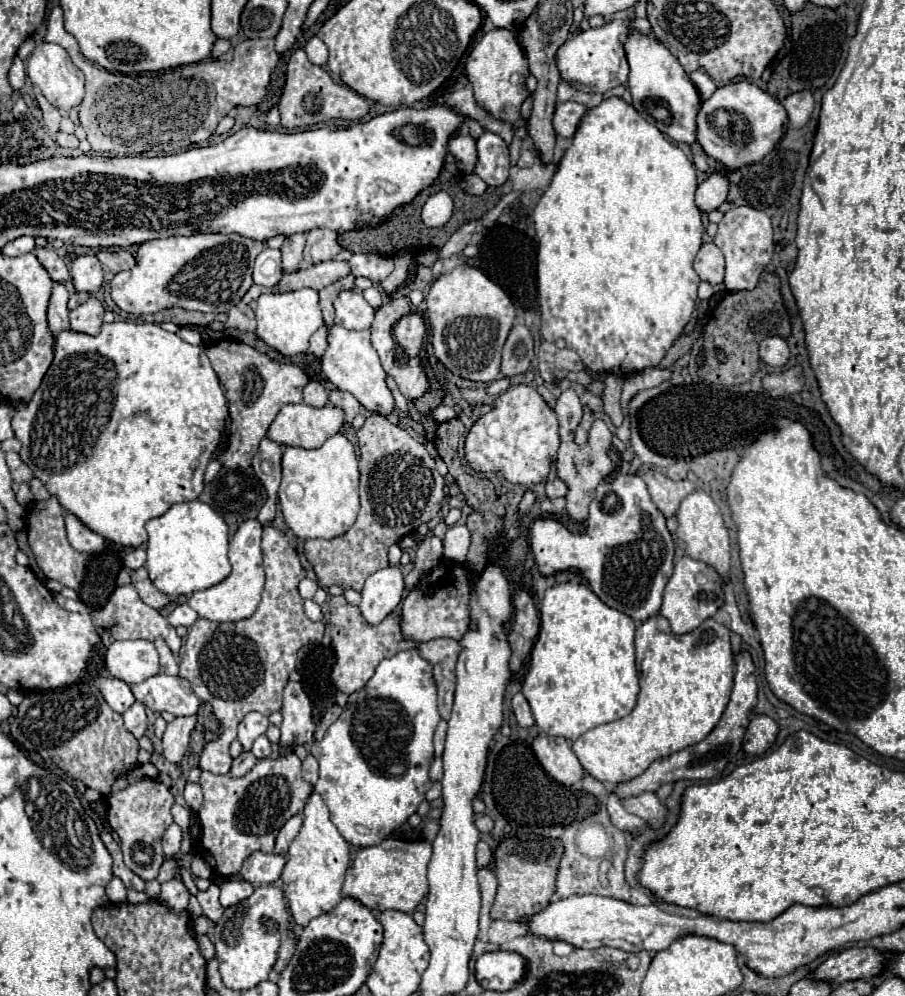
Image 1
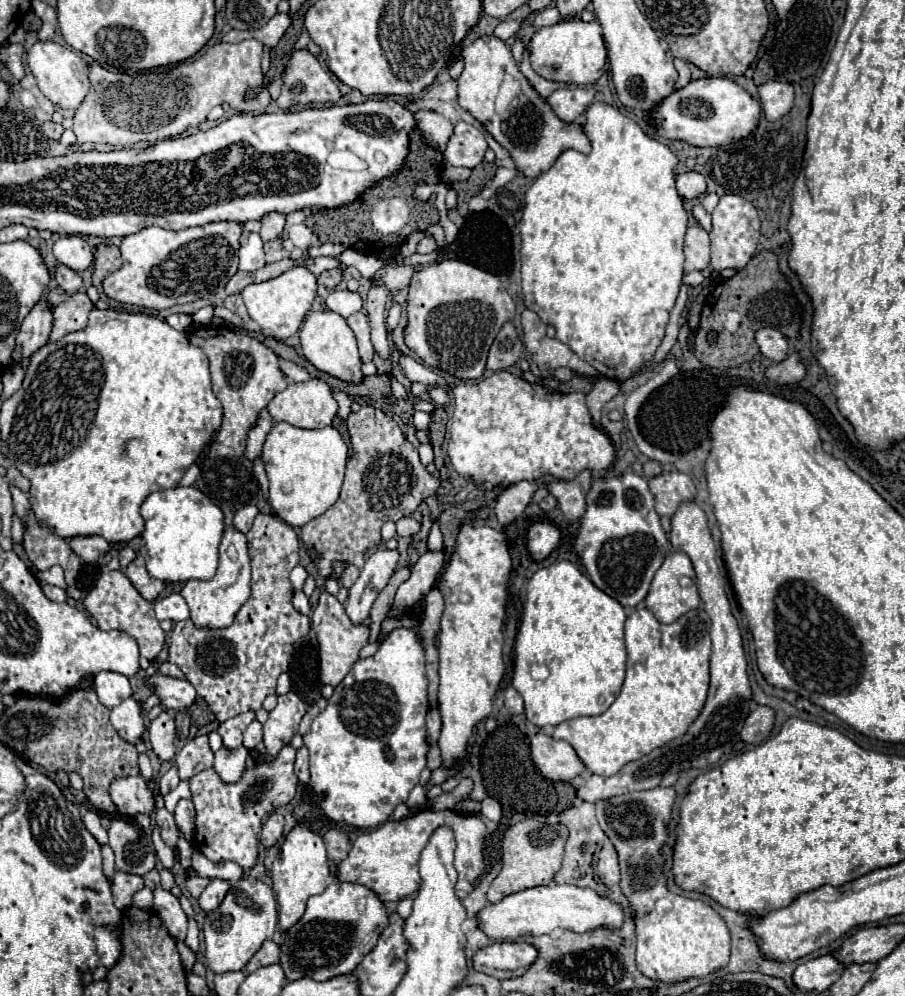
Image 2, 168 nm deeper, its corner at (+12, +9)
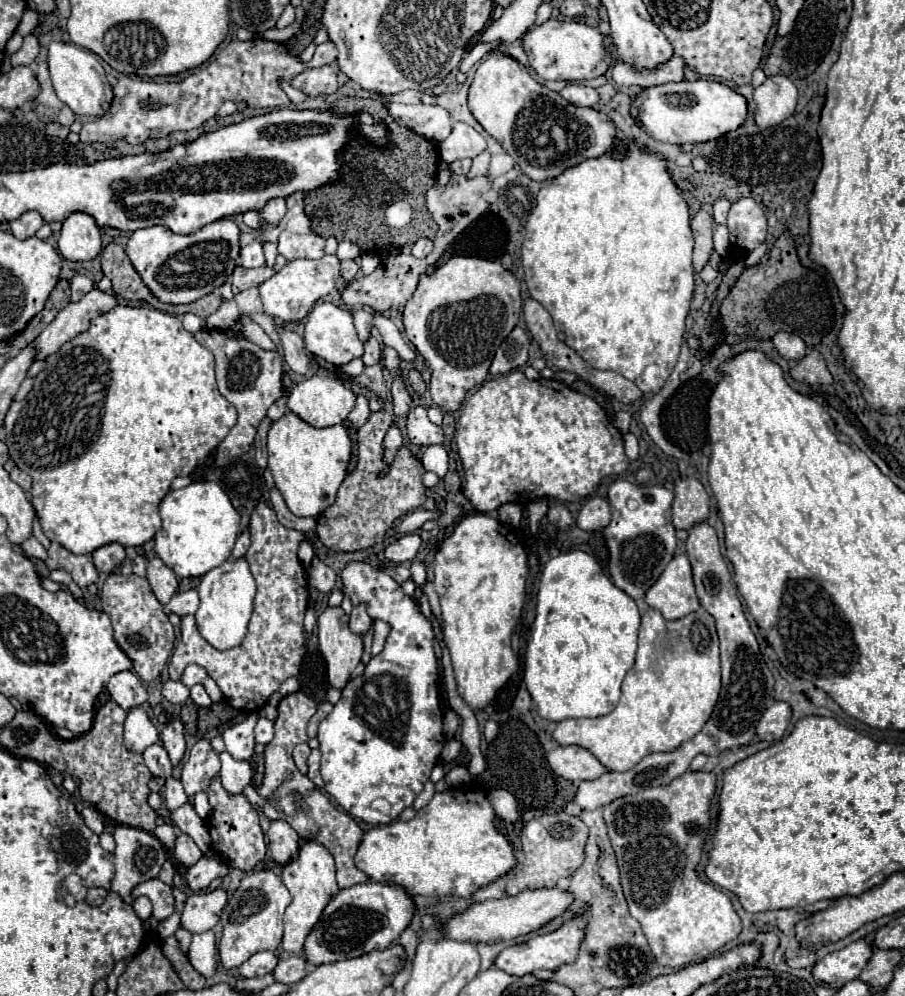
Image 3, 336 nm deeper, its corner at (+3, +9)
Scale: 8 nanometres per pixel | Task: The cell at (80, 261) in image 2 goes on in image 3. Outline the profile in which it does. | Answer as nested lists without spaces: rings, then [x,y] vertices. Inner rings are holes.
[[[73,213],[63,223],[59,251],[67,261],[91,261],[101,253],[101,231],[93,217]]]

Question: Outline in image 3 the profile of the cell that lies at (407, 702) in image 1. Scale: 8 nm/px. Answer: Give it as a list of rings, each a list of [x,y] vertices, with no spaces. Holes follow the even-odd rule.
[[[349,563],[345,569],[343,569],[343,593],[347,593],[353,601],[353,605],[357,603],[367,603],[367,612],[373,620],[387,621],[391,625],[391,633],[387,637],[387,643],[385,643],[385,649],[381,651],[377,656],[372,657],[369,661],[369,665],[365,667],[363,675],[361,677],[355,677],[351,679],[345,689],[343,689],[343,695],[339,699],[339,703],[335,705],[335,709],[319,723],[319,733],[317,733],[317,739],[319,739],[319,751],[323,753],[321,757],[321,777],[325,781],[325,791],[355,819],[359,821],[365,821],[369,825],[387,825],[391,821],[395,821],[399,817],[399,813],[405,809],[405,807],[411,807],[415,797],[423,791],[423,785],[429,781],[429,775],[431,775],[431,769],[438,763],[439,755],[443,749],[443,713],[439,706],[439,691],[437,691],[437,681],[439,681],[439,671],[437,671],[437,657],[433,653],[433,629],[429,625],[429,621],[419,613],[419,607],[415,601],[411,601],[403,591],[401,591],[401,585],[391,577],[387,575],[385,571],[379,571],[379,569],[373,569],[369,563]]]

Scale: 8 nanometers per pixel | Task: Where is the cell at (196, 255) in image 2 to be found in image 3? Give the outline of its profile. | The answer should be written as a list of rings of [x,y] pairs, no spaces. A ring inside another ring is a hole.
[[[221,219],[201,227],[189,235],[177,235],[169,227],[155,225],[135,231],[125,253],[147,289],[161,301],[171,305],[193,303],[229,281],[239,259],[239,227],[233,219]]]

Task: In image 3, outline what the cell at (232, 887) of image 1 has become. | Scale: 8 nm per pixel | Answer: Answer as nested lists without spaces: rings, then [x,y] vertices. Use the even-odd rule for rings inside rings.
[[[215,889],[209,893],[193,893],[187,897],[181,927],[189,929],[191,933],[203,933],[217,925],[219,913],[227,903],[227,893],[223,889]]]

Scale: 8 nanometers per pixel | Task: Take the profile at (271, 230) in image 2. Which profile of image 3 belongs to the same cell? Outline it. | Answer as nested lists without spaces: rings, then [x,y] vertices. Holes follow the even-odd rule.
[[[271,199],[267,205],[265,205],[265,209],[261,211],[261,217],[263,217],[263,221],[265,223],[269,223],[269,225],[279,225],[279,221],[285,217],[285,213],[287,213],[287,207],[285,207],[285,199]]]

